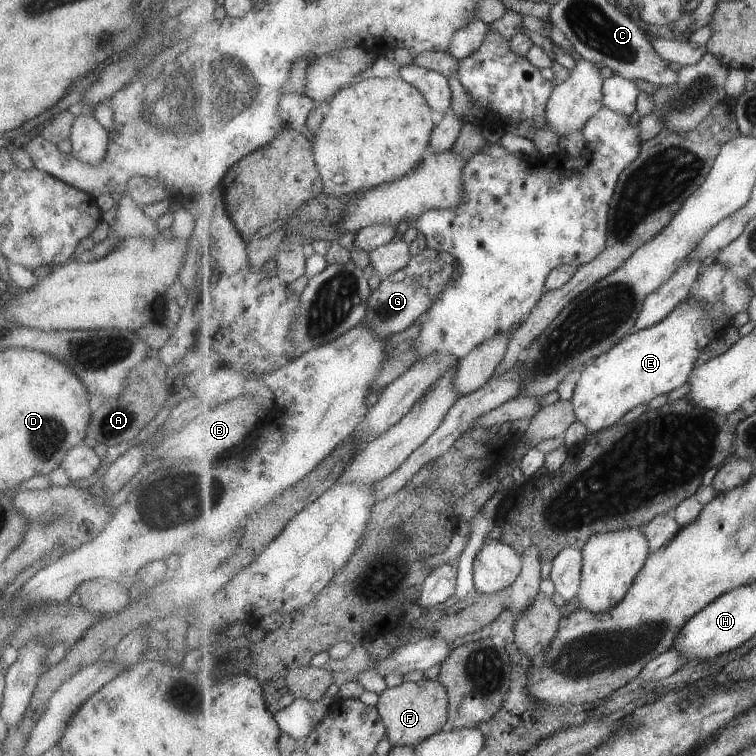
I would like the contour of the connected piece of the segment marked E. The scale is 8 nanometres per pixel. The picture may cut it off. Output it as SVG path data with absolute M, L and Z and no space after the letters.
M689 296L662 322L630 333L617 347L599 356L576 376L571 402L577 421L589 433L601 432L619 423L627 412L640 404L648 404L653 398L688 384L697 356L729 320L730 317L719 325L713 323L702 303Z

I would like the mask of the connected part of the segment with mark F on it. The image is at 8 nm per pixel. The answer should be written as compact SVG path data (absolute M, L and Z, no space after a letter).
M421 678L417 682L402 682L399 686L386 688L379 697L376 708L388 726L388 740L392 747L417 747L431 736L442 732L443 726L448 722L448 689L437 679Z

